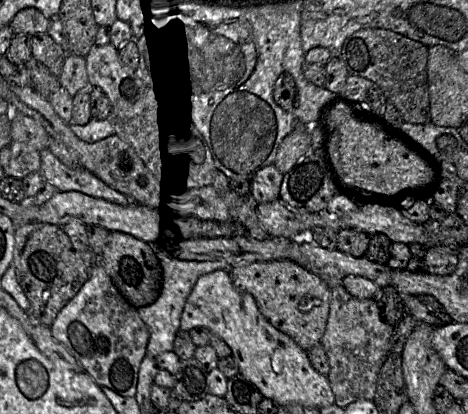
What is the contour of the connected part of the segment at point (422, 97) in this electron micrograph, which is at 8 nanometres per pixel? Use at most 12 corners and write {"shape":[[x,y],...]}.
{"shape":[[367,28],[338,58],[404,122],[430,122],[428,47]]}

